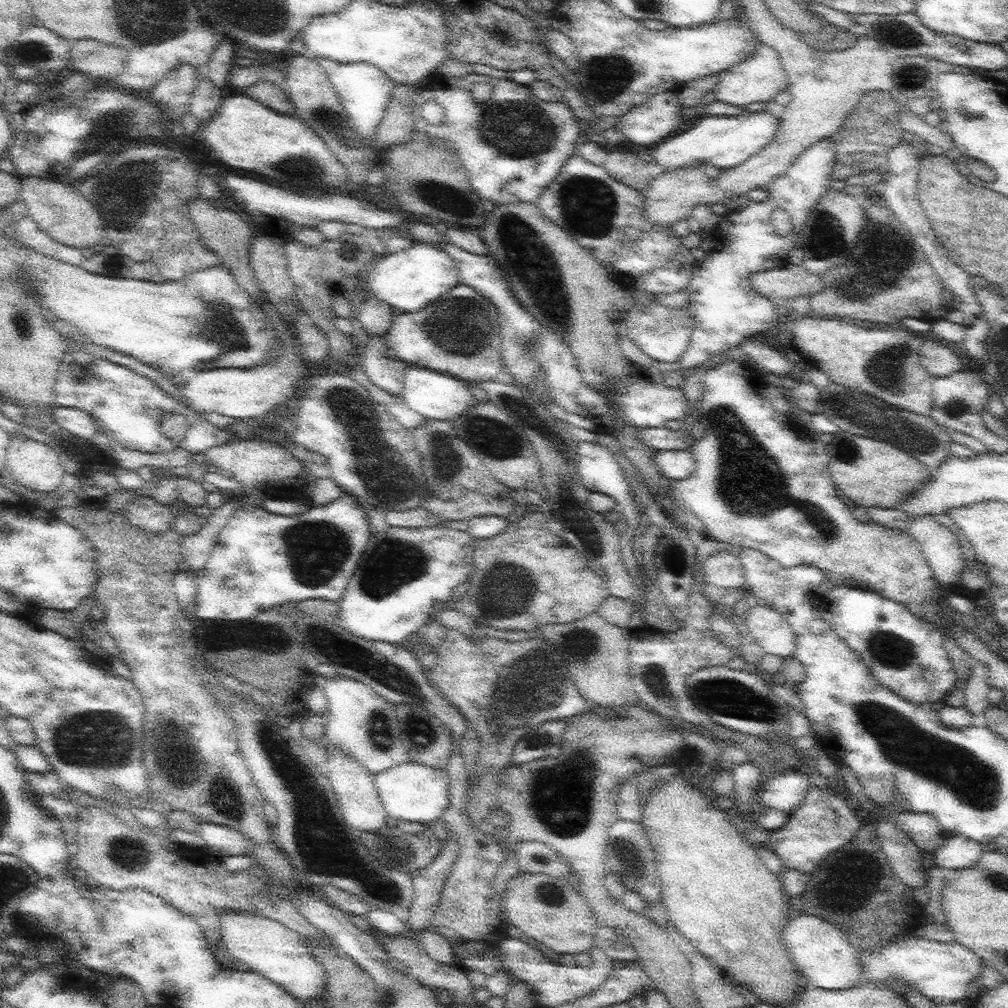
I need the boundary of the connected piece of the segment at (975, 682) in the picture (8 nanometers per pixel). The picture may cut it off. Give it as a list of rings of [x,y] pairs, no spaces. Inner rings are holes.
[[[973,662],[971,664],[971,676],[967,680],[967,686],[965,686],[965,706],[967,710],[973,714],[973,722],[971,726],[987,726],[987,718],[985,718],[985,710],[989,708],[989,670],[983,662]]]

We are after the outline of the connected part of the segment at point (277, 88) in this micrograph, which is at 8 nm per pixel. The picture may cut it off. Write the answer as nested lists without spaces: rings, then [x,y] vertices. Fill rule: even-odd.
[[[263,78],[251,86],[245,88],[245,94],[251,96],[253,100],[269,106],[271,110],[275,112],[281,112],[281,114],[289,114],[293,116],[295,114],[295,106],[291,102],[291,98],[287,96],[287,92],[283,90],[281,84],[273,84],[273,82],[265,82]]]

